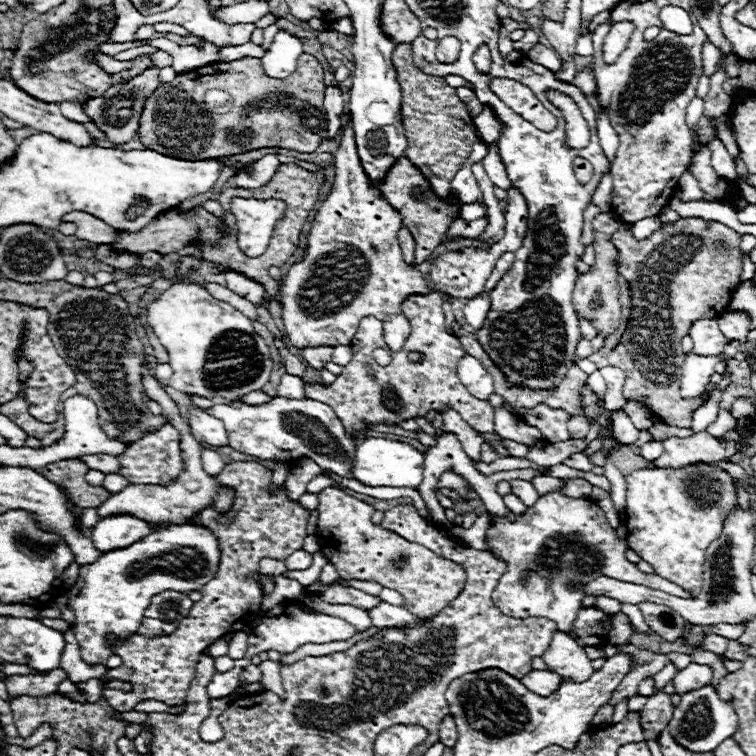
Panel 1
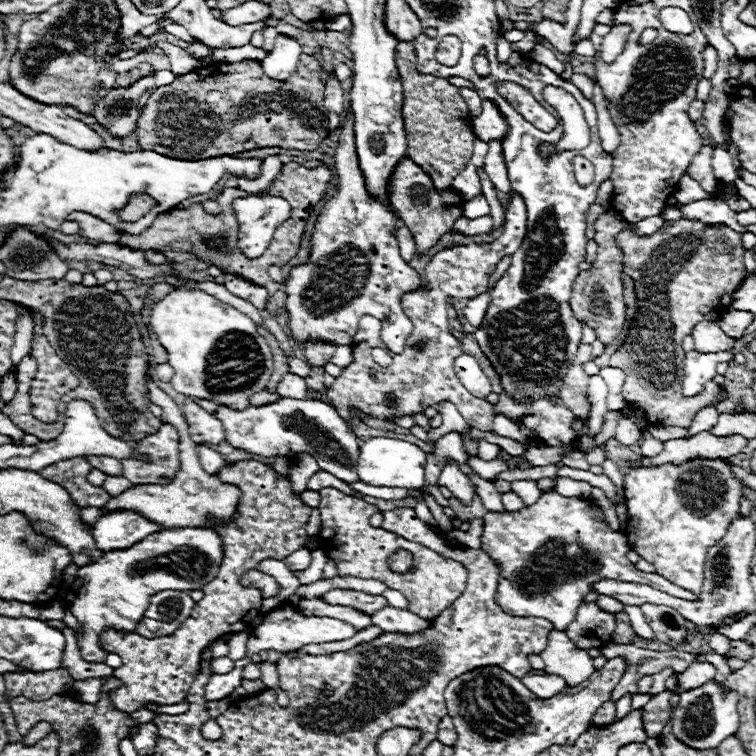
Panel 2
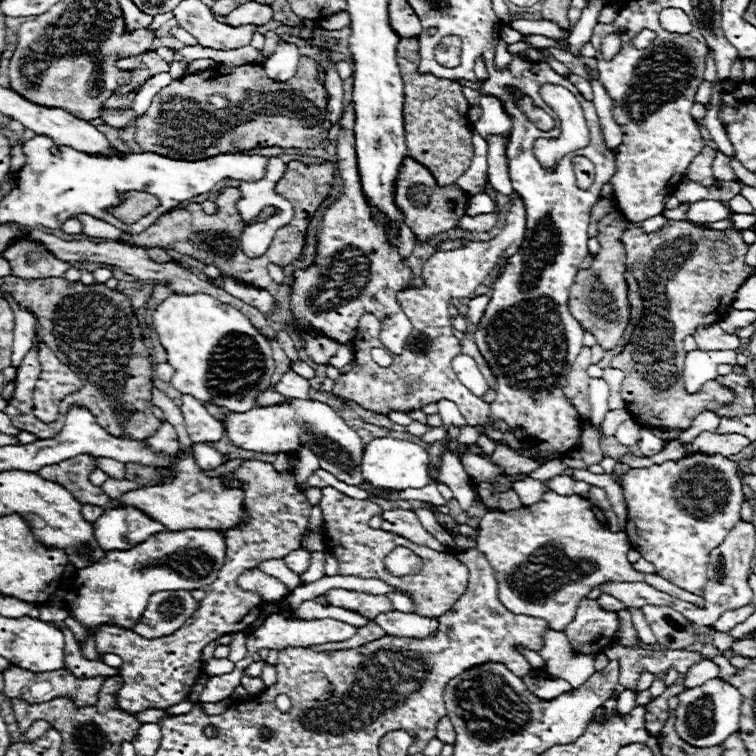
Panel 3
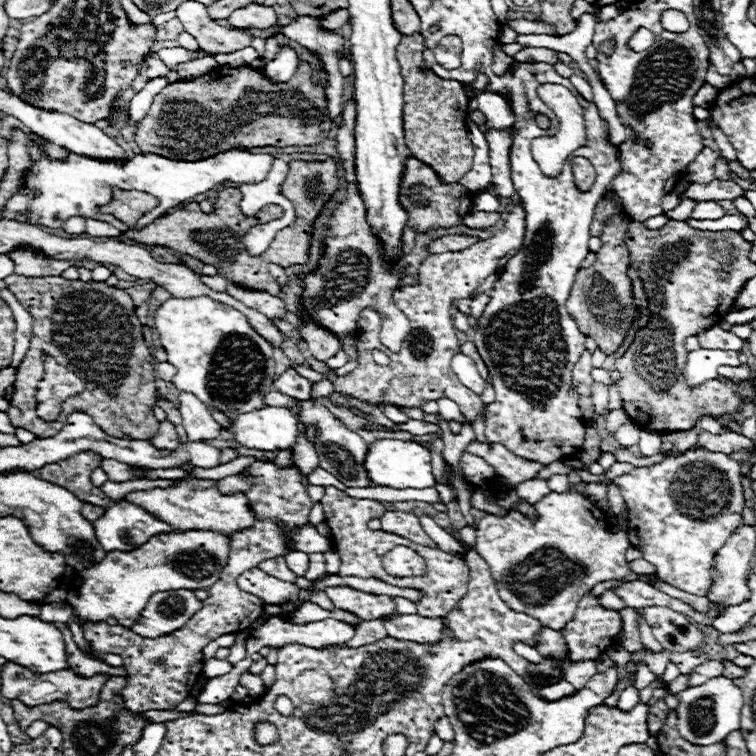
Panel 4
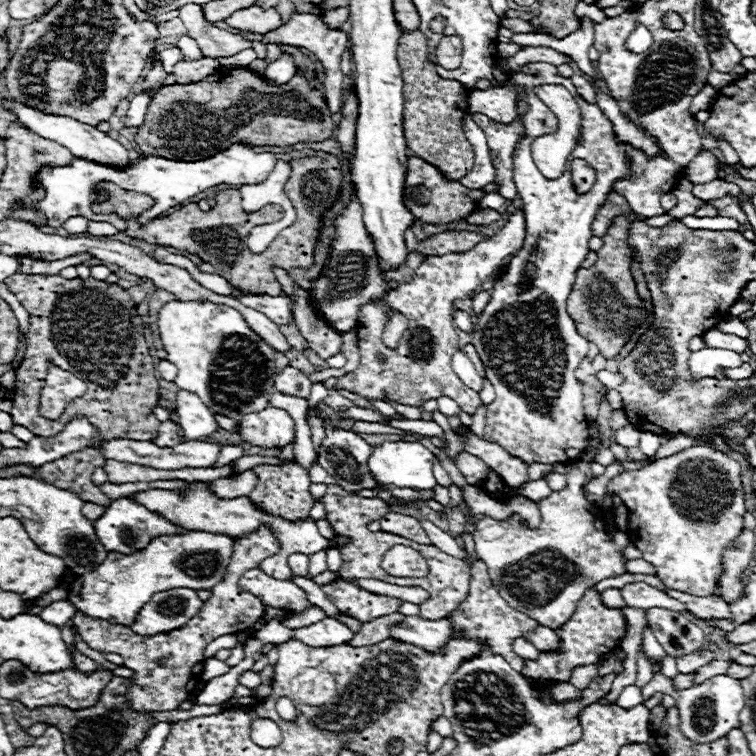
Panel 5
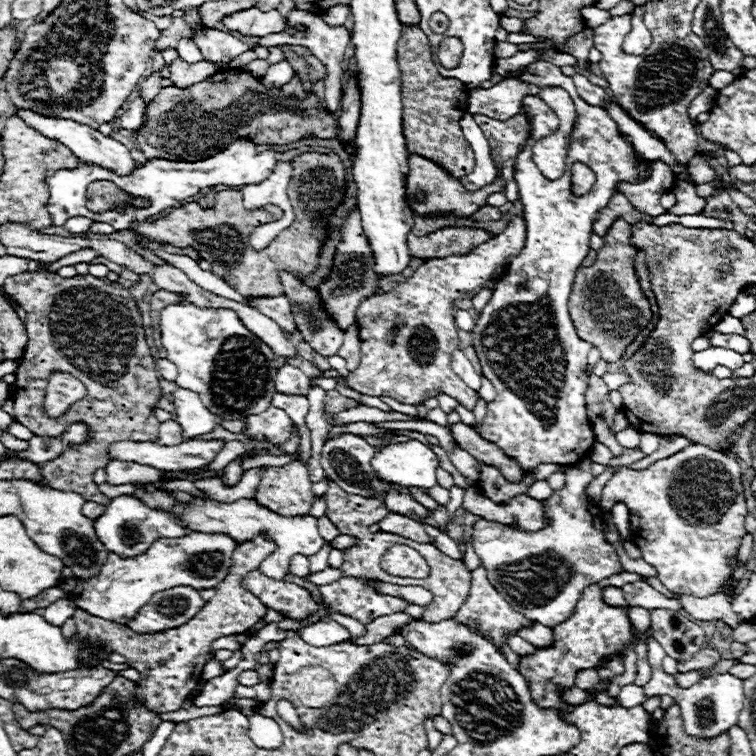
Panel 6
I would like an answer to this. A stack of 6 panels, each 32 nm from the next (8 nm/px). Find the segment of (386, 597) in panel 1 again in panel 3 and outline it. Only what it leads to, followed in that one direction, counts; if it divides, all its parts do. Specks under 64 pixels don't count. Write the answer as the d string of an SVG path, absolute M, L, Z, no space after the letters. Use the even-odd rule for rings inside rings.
M391 592L386 594L391 600L394 608L401 612L414 612L412 601L405 595L398 592Z

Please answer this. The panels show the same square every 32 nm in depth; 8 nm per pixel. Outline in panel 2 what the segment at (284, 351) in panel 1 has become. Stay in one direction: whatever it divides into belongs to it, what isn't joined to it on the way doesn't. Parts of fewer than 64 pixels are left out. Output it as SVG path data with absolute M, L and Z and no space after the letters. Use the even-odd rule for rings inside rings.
M286 356L286 360L288 360L288 372L300 374L302 378L310 374L310 366L308 366L304 360L300 360L300 358L294 358L294 356Z

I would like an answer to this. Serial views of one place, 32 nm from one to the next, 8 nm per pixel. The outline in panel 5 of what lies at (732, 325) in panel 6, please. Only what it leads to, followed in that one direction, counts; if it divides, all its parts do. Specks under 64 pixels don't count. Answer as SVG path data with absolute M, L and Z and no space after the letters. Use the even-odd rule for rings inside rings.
M724 318L716 327L724 333L735 334L742 338L747 338L749 335L748 328L737 319Z

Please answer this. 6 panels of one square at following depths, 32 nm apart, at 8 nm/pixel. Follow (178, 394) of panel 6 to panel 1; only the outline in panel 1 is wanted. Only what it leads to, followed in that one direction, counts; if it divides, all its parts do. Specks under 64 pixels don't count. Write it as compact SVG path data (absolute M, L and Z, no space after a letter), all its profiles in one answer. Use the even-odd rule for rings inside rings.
M200 408L190 410L190 434L200 442L200 444L210 444L210 446L228 446L228 434L224 428L224 422L202 412Z

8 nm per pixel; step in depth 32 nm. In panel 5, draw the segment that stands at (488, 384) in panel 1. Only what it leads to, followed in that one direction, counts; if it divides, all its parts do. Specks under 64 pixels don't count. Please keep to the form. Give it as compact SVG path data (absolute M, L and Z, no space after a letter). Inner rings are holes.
M456 352L456 354L452 356L452 370L456 372L456 376L458 376L468 388L472 388L472 390L476 390L476 392L482 390L482 382L484 382L482 376L476 372L472 360L470 360L468 356L464 356L462 352Z

